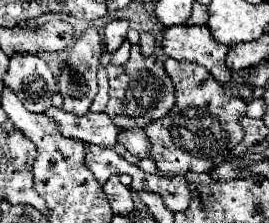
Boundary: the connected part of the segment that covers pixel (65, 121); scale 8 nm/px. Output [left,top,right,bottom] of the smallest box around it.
[47,107,123,147]

